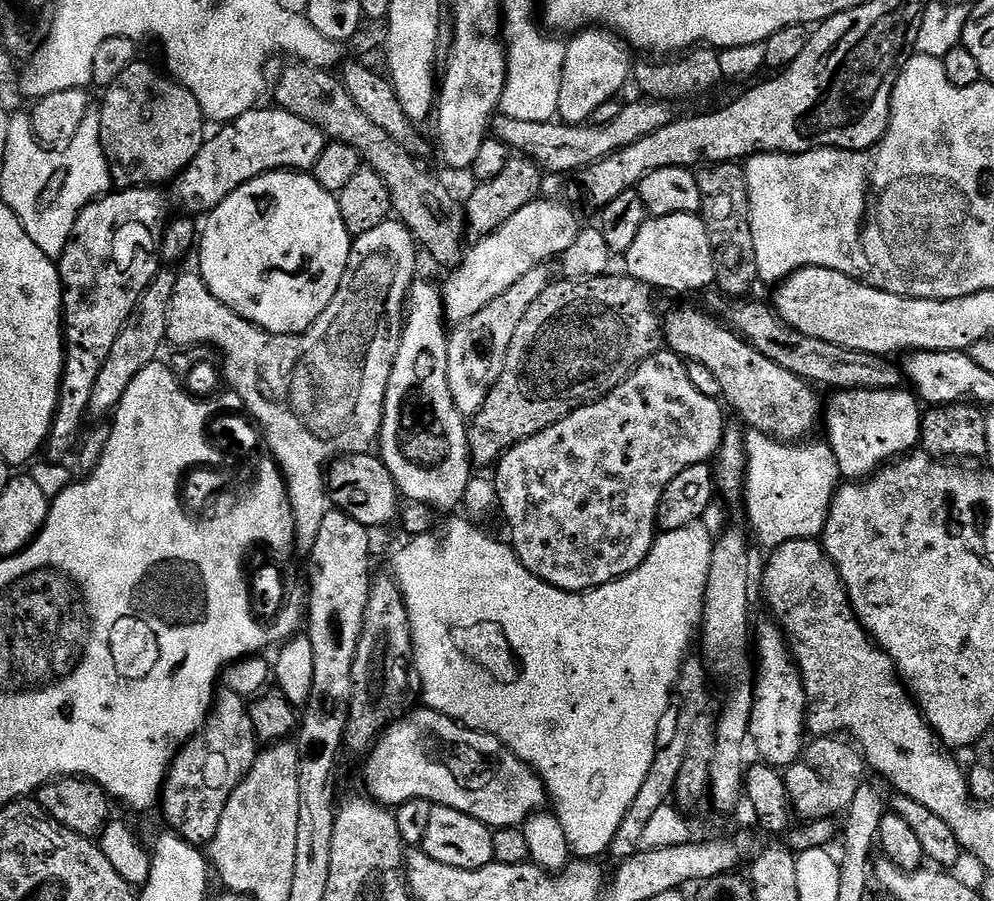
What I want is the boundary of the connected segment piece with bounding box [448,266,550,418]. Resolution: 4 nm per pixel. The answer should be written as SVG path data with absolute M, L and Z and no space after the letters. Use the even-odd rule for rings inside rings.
M541 266L530 270L506 294L498 294L494 302L487 304L478 314L468 320L459 321L456 329L451 329L448 337L448 386L453 404L465 418L471 418L482 410L488 392L498 382L498 374L502 374L502 366L506 362L506 350L510 350L510 338L514 338L514 330L518 330L518 322L522 322L526 310L534 306L538 294L550 283L547 267Z

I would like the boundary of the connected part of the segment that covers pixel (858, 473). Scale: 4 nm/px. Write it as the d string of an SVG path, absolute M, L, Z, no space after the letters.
M900 388L849 392L836 390L829 396L832 397L826 400L822 424L828 427L826 443L837 459L841 477L859 482L871 476L877 468L909 455L915 449L912 447L920 444L922 408L911 391Z

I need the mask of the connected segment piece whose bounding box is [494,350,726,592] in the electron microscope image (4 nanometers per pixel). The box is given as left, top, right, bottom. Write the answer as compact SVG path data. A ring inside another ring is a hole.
M661 350L655 352L653 356L647 356L610 394L606 394L592 404L582 405L566 418L551 424L546 430L515 444L510 451L500 457L495 465L494 479L499 511L504 511L504 520L508 523L509 530L512 531L510 547L522 562L522 566L526 566L526 570L530 570L530 574L534 574L542 582L563 592L588 592L592 588L610 583L611 580L622 578L638 566L642 566L642 562L650 554L652 541L658 535L656 511L666 486L670 486L670 482L678 478L682 470L695 464L708 464L717 455L726 429L723 411L725 412L725 409L720 400L711 400L691 384L688 365L681 357L671 350Z

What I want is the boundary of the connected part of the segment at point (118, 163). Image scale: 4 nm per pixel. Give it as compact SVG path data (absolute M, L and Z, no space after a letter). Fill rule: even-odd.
M133 62L126 66L126 70L122 70L122 74L118 74L118 78L109 84L103 93L104 105L98 108L100 114L100 141L102 142L102 150L108 159L108 169L112 171L112 179L120 186L162 186L163 183L180 175L184 171L184 167L192 161L198 154L198 150L203 146L206 139L206 121L202 110L198 106L198 98L194 98L194 94L190 94L190 90L186 90L186 86L182 86L171 75L159 72L156 68L151 68L148 64L140 64L141 62Z

